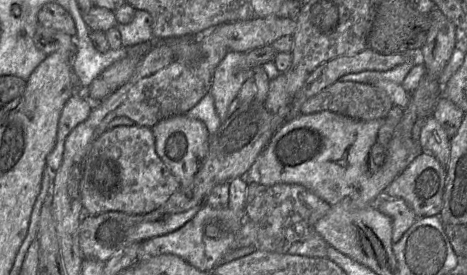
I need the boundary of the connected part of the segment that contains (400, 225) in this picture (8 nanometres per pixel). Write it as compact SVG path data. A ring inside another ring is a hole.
M383 197L376 202L378 210L390 217L392 223L392 242L398 242L403 234L418 219L406 201L399 197Z

